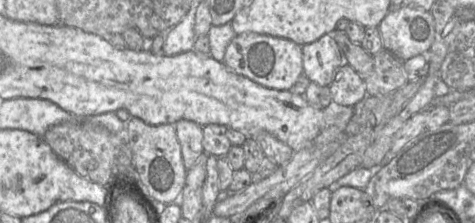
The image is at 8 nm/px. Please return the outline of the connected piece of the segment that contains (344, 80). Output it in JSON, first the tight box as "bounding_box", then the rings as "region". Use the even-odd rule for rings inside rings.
{"bounding_box":[329,63,367,107],"region":[[[347,63],[337,70],[329,89],[338,106],[354,107],[367,96],[365,80]]]}

